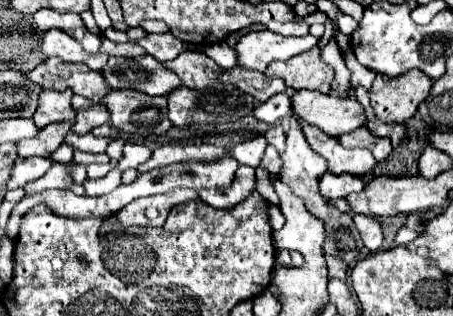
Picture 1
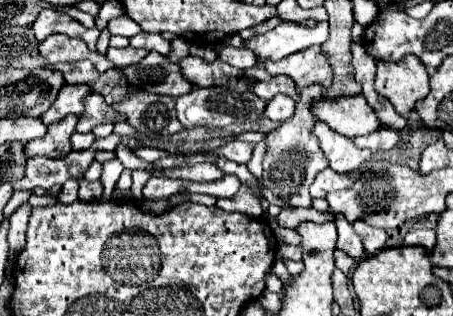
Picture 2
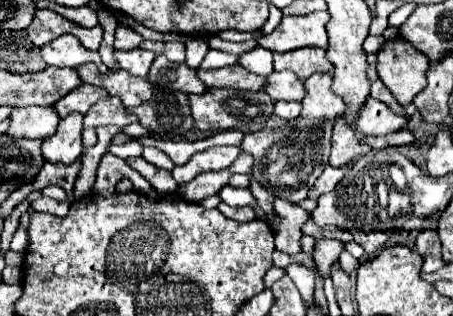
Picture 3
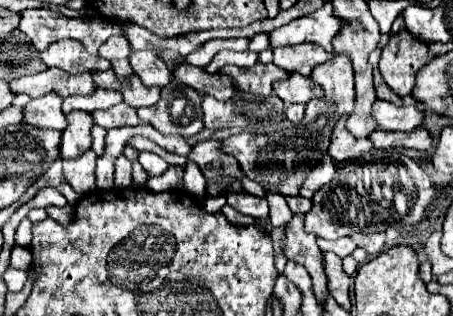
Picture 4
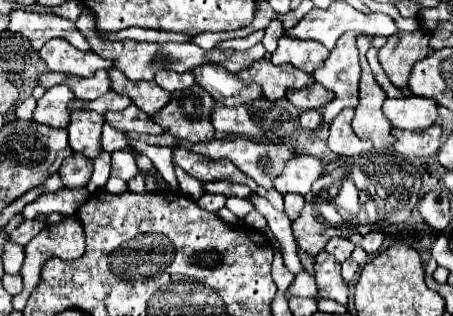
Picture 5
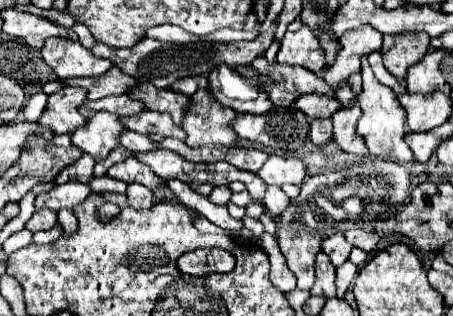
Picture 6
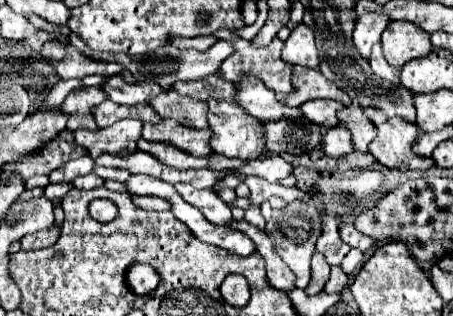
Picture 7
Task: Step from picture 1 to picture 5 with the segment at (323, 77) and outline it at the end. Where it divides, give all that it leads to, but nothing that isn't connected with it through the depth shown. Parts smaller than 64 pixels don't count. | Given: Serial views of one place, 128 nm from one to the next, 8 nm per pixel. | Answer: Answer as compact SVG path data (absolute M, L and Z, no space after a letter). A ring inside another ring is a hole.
M282 36L272 54L272 64L292 64L312 74L324 64L328 54L330 52L322 44L316 44L316 40L290 40L290 36Z

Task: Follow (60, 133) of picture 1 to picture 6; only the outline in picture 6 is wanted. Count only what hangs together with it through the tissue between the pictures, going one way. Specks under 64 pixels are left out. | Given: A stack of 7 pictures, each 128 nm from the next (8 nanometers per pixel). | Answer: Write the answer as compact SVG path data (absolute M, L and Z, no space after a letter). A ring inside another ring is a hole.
M98 112L84 126L76 128L72 134L72 144L100 162L108 156L108 152L120 146L120 132L126 132L124 124L120 124L120 116Z

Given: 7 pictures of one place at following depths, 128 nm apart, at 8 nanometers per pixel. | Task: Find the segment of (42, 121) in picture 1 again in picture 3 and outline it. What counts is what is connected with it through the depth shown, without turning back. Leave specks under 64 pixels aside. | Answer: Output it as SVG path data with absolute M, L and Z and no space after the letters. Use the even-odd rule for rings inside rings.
M82 84L76 90L72 90L70 94L66 94L62 100L58 100L54 106L56 106L60 118L64 118L74 110L86 114L90 110L90 106L96 104L100 98L108 98L108 92L104 92L104 88Z

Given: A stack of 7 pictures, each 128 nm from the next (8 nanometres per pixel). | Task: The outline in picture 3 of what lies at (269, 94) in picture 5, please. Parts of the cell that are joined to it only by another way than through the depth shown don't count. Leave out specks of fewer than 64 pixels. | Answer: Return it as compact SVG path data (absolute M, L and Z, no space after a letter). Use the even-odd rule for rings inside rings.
M228 66L216 70L198 68L200 80L210 88L236 88L236 90L260 90L266 84L266 76L258 76L248 72L244 66Z

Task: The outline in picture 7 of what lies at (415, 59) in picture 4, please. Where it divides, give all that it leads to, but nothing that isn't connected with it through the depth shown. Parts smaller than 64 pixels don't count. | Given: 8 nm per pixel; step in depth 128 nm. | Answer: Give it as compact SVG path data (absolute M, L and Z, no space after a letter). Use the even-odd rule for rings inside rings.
M404 20L390 22L382 34L384 56L390 66L402 68L408 60L428 56L432 52L430 34L416 24L408 24Z

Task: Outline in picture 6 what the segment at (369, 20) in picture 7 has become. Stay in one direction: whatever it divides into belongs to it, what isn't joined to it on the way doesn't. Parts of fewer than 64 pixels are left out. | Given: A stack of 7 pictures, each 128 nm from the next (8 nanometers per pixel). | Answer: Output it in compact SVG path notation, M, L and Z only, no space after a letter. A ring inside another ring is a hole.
M362 24L362 28L348 30L340 36L340 52L336 54L336 62L326 70L324 80L336 90L336 98L350 106L354 100L354 94L348 86L348 76L354 72L360 72L360 58L368 56L372 52L382 48L382 36L376 32L376 28L368 28L368 24Z

